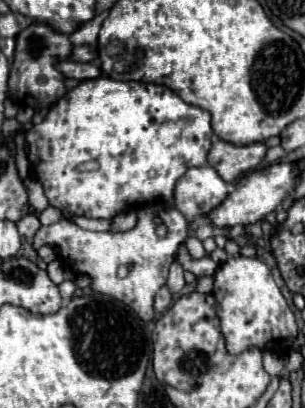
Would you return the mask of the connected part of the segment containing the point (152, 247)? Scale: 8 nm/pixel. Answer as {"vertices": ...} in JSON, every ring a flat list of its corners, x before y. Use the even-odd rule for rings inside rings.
{"vertices":[[148,205,138,209,138,223,130,231,124,231,124,233,86,231,68,219,60,219,54,225,38,229,38,233,34,235,34,247,38,249,46,243,56,245,58,259,66,263,70,269,74,269,76,273,88,275,92,279,94,291,100,291,104,295,110,295,122,301,124,305,134,309,134,313,142,321,150,321,154,319,154,307,152,307,154,295,162,285,166,285,168,269,176,257,180,243,186,239,186,235,188,235,188,229,186,229,184,215,180,215,178,211,166,211,160,205],[156,219,160,219,164,227,168,229,164,237,158,237,156,233],[120,265,130,267,130,273,124,279,116,275,116,269]]}

